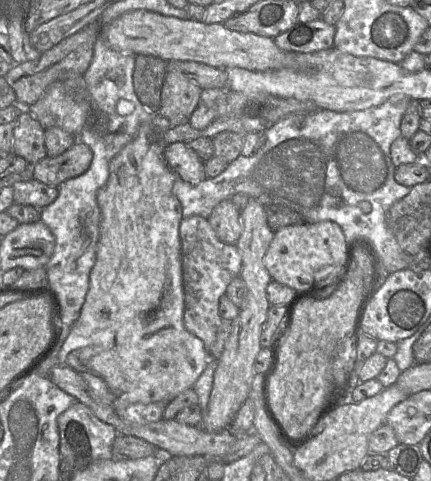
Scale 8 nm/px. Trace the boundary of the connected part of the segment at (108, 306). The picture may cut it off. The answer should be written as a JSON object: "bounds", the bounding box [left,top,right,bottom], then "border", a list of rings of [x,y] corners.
{"bounds":[59,114,210,411],"border":[[[156,114],[153,116],[153,122],[142,123],[139,126],[132,141],[126,144],[109,163],[108,180],[98,190],[96,195],[101,212],[101,220],[96,260],[90,271],[88,292],[79,318],[74,323],[59,352],[59,364],[68,366],[79,373],[96,396],[114,408],[115,411],[124,409],[133,403],[169,402],[182,391],[193,387],[210,360],[210,354],[206,350],[203,341],[190,333],[183,324],[184,291],[182,283],[181,242],[179,237],[179,226],[183,220],[183,215],[182,206],[172,192],[176,174],[165,161],[165,145],[163,143],[163,134],[170,127],[167,118]]]}

